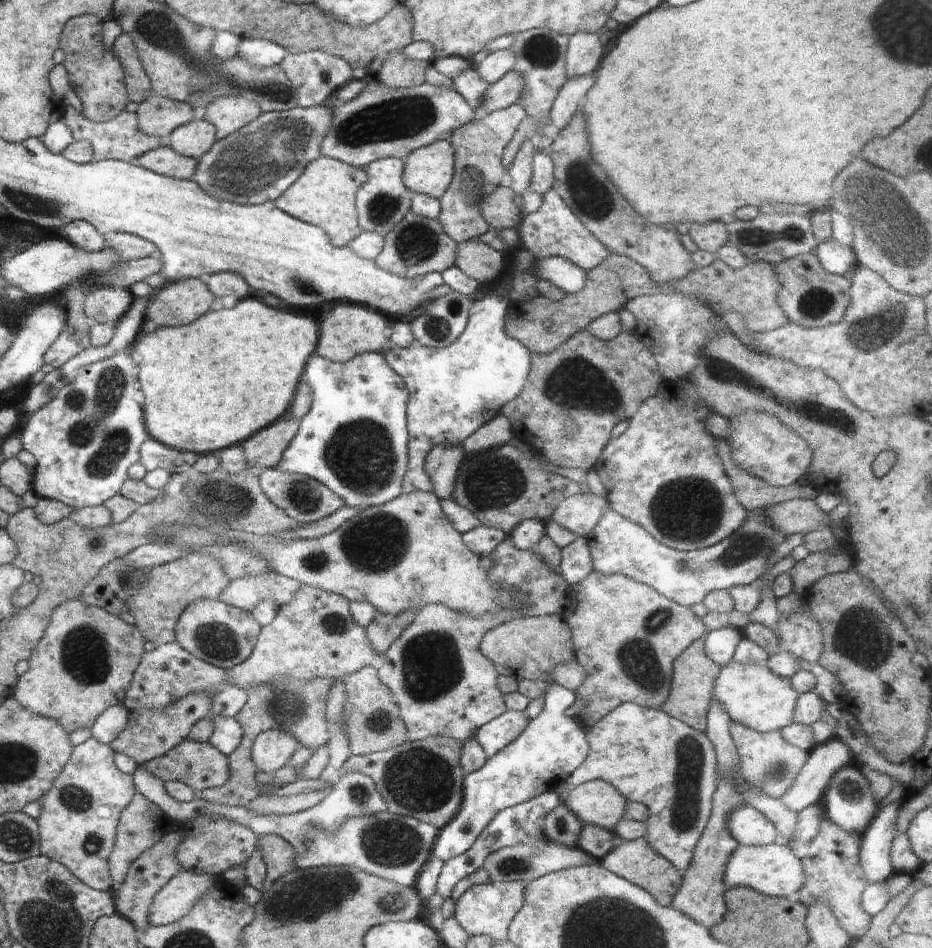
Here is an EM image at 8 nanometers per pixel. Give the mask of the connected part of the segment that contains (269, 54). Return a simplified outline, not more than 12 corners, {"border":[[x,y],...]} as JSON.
{"border":[[242,39],[237,54],[259,67],[280,65],[287,50],[266,39]]}

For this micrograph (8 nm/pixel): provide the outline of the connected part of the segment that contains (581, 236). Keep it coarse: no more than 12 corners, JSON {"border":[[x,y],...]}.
{"border":[[554,190],[516,230],[520,246],[586,272],[614,254]]}

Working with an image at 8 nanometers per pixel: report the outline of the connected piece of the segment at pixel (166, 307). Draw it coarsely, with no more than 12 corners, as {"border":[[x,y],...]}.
{"border":[[206,280],[168,282],[150,300],[146,320],[190,324],[215,294]]}

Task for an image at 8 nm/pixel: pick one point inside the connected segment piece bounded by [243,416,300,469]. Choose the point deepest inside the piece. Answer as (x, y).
(265, 448)

